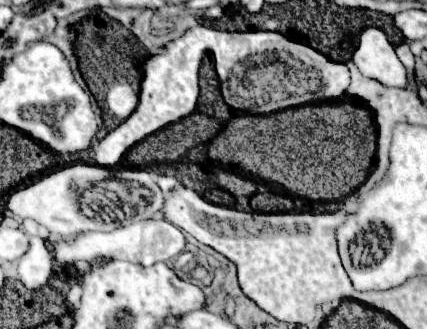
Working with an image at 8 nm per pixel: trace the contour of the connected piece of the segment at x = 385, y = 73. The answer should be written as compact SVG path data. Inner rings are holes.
M364 27L358 33L358 45L352 53L352 61L366 77L374 77L392 87L406 85L404 65L396 57L384 31L376 27Z

